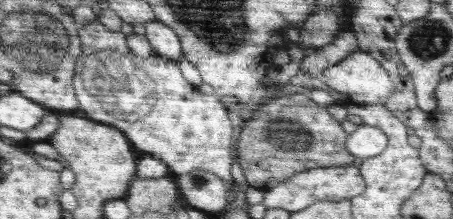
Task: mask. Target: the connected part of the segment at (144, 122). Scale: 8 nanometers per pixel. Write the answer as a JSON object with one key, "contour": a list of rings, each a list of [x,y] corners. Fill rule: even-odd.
{"contour":[[[97,18],[79,27],[82,50],[75,62],[74,90],[79,109],[86,118],[119,128],[134,143],[142,154],[150,153],[163,160],[176,175],[192,173],[200,168],[223,180],[228,192],[234,182],[230,178],[230,138],[232,122],[226,108],[212,96],[202,96],[196,86],[188,84],[175,60],[166,60],[159,54],[142,58],[131,53],[127,37],[123,32],[112,31]]]}

